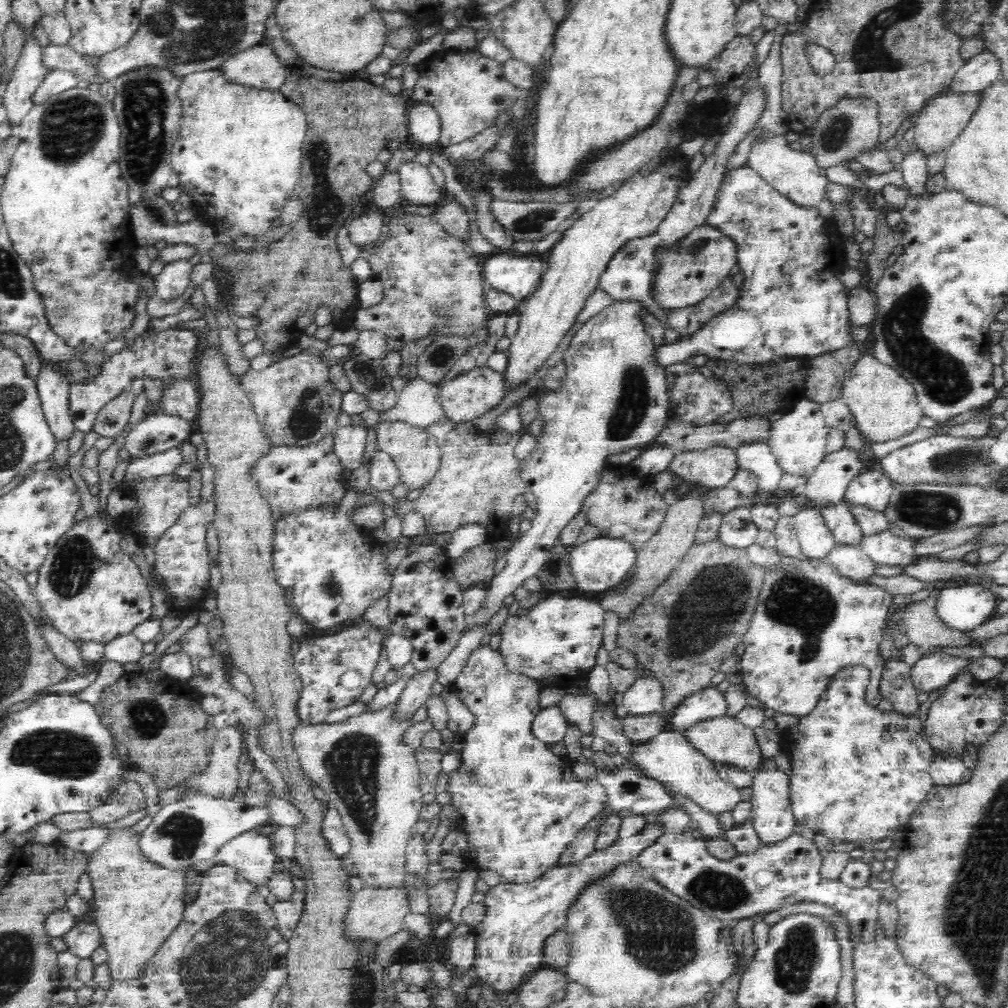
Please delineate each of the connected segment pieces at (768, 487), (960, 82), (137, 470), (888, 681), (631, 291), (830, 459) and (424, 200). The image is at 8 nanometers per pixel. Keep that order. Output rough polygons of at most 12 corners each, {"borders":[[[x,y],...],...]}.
{"borders":[[[767,442],[735,448],[739,468],[756,476],[758,494],[778,490],[784,472]],[[990,49],[969,58],[949,89],[980,92],[1001,75]],[[179,447],[129,461],[122,485],[171,475],[184,462]],[[904,660],[886,661],[880,693],[893,711],[914,717],[921,710]],[[636,238],[613,257],[598,287],[665,323],[652,299],[655,243]],[[858,452],[826,454],[800,490],[820,510],[841,504],[862,470]],[[426,165],[398,167],[403,204],[435,206],[441,187]]]}

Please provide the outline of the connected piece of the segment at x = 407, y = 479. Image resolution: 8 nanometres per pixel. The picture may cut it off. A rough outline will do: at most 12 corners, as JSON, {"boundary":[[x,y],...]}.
{"boundary":[[406,422],[376,428],[376,450],[392,457],[399,482],[424,488],[442,450],[425,428]]}

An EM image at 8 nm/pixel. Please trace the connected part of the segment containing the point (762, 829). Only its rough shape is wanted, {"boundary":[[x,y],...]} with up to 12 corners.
{"boundary":[[763,758],[753,775],[751,819],[774,844],[795,827],[791,776]]}

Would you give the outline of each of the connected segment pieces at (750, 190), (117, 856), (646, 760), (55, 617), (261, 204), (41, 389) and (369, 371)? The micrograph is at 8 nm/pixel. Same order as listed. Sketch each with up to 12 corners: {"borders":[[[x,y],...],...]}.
{"borders":[[[745,164],[706,223],[736,245],[732,307],[659,346],[810,360],[858,343],[841,238]],[[116,827],[89,856],[112,980],[136,978],[182,920],[185,870]],[[666,730],[623,756],[712,816],[732,812],[740,789]],[[97,516],[60,536],[35,599],[68,640],[146,622],[146,578]],[[180,81],[171,163],[198,222],[258,237],[299,180],[300,105]],[[43,360],[36,381],[56,442],[70,439],[69,370]],[[357,346],[340,366],[351,388],[375,411],[396,402],[393,378]]]}

